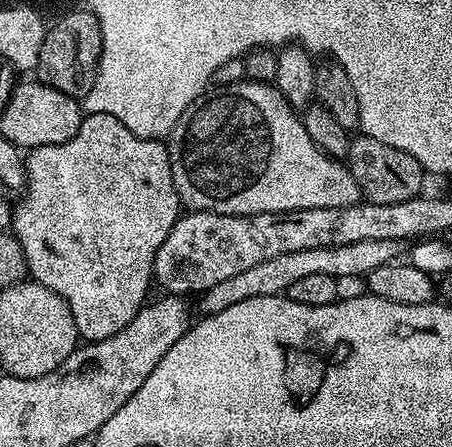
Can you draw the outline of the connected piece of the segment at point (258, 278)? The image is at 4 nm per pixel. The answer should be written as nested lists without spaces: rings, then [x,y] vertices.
[[[403,239],[359,240],[356,244],[336,244],[324,248],[300,248],[300,252],[284,252],[280,256],[272,256],[272,260],[264,260],[260,264],[247,268],[229,280],[220,280],[220,284],[212,284],[212,288],[202,291],[196,302],[199,315],[224,312],[224,308],[232,308],[232,304],[240,304],[240,300],[248,300],[256,296],[282,296],[289,291],[296,280],[303,276],[312,276],[315,272],[324,272],[324,276],[339,278],[340,276],[360,276],[365,278],[372,268],[380,268],[380,264],[388,264],[399,257],[404,246]]]

